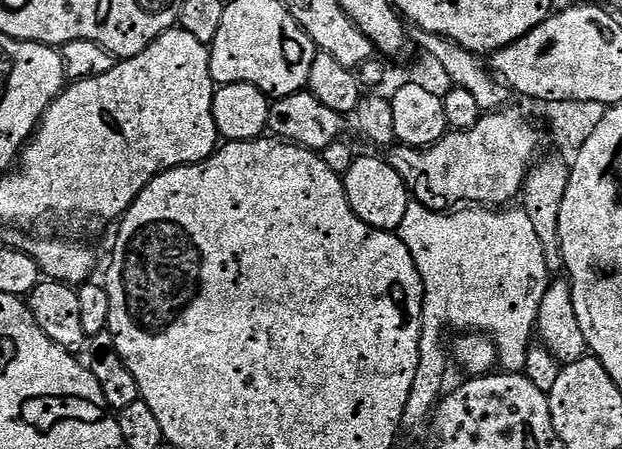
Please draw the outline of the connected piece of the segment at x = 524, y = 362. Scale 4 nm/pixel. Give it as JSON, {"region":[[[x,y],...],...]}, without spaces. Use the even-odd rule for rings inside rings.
{"region":[[[414,201],[408,213],[404,213],[400,234],[422,278],[422,336],[412,393],[408,393],[408,405],[404,405],[403,432],[418,431],[425,423],[427,426],[447,386],[450,351],[442,334],[451,325],[456,331],[489,335],[497,345],[503,372],[524,372],[546,394],[556,385],[562,368],[558,358],[542,345],[530,350],[552,274],[528,213],[523,209],[510,210],[514,209],[470,205],[447,213],[433,211],[421,201]]]}

